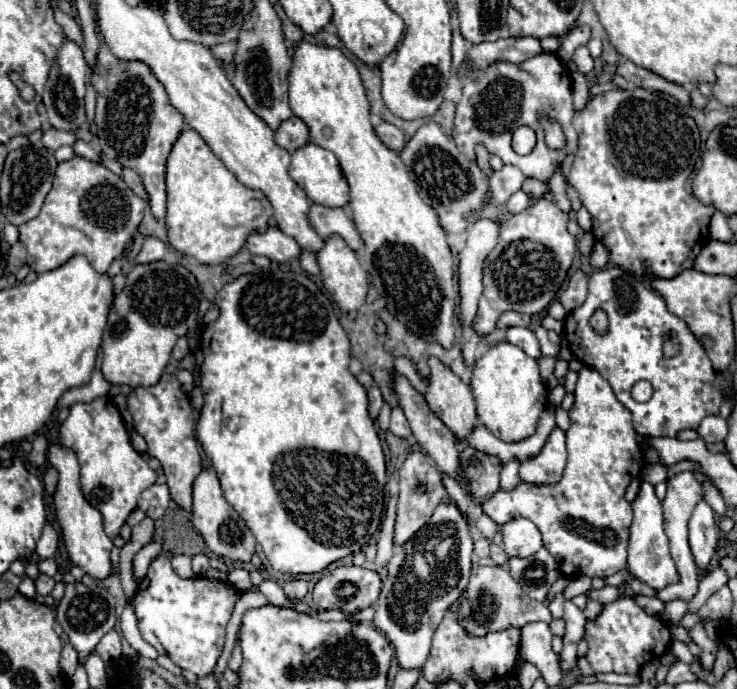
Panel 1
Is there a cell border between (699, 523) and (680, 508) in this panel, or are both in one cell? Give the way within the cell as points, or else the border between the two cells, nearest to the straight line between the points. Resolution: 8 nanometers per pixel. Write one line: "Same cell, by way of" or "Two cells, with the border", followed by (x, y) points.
Two cells, with the border (699, 571), (690, 548), (688, 522), (692, 517), (696, 504), (703, 497)

